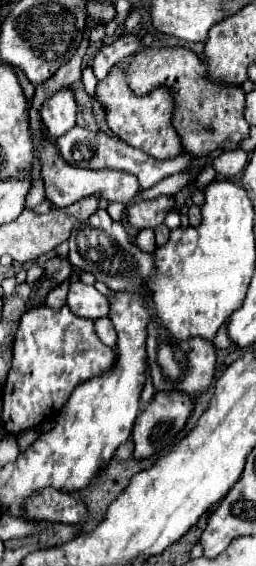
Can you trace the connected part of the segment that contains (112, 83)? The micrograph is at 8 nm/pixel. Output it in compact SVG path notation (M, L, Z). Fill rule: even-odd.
M114 66L98 86L98 100L102 100L104 110L106 110L106 124L108 128L126 144L158 158L158 160L168 160L176 158L184 152L180 136L176 134L172 126L172 114L176 110L176 104L172 102L170 90L166 86L158 86L158 90L152 90L152 94L136 96L132 90L128 90L128 82L124 78L124 68Z

